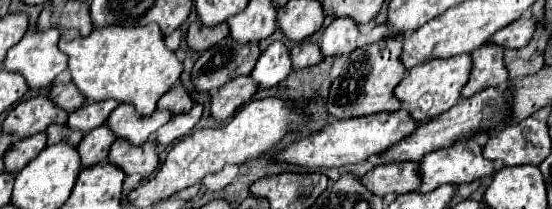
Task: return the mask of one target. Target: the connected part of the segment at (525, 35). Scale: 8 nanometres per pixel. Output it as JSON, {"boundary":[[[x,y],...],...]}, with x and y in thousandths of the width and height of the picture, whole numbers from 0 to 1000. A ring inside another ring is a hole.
{"boundary":[[[942,86],[928,115],[920,115],[917,134],[902,144],[888,191],[906,211],[906,220],[931,220],[931,230],[946,230],[960,201],[960,182],[971,153],[971,96],[967,86]]]}

